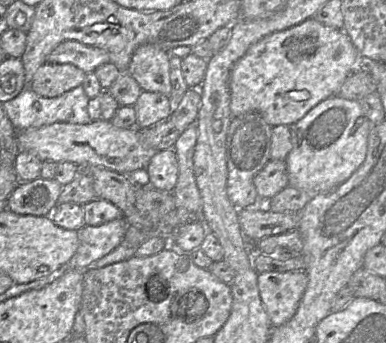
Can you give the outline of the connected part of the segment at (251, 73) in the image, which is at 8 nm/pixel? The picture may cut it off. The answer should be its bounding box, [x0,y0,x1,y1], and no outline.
[229,17,369,127]

